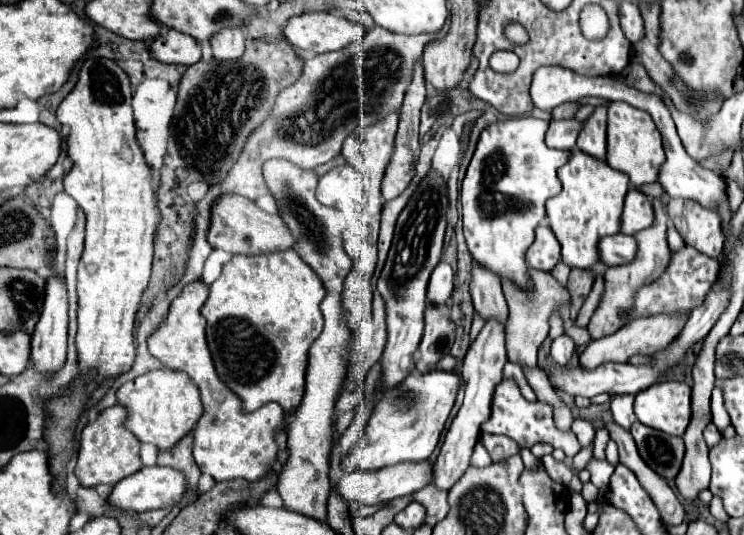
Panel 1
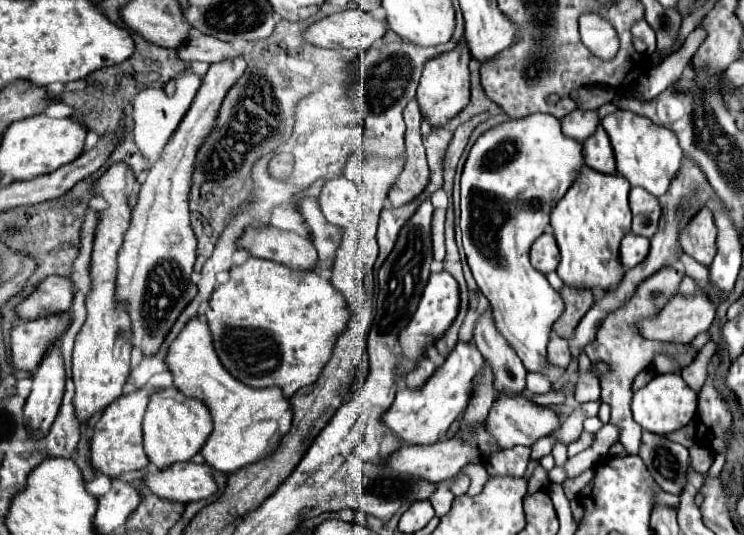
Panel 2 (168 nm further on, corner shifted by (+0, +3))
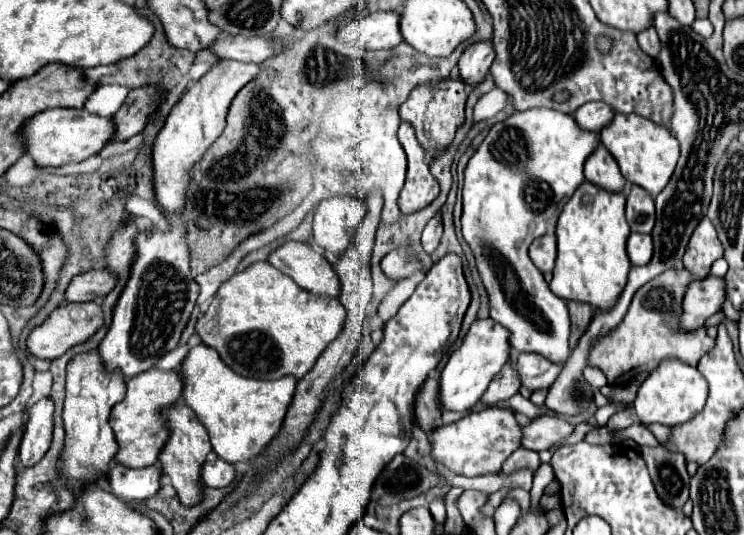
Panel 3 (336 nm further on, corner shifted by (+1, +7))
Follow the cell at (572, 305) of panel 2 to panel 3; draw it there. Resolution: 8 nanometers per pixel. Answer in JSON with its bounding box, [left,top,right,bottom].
[568,303,594,347]

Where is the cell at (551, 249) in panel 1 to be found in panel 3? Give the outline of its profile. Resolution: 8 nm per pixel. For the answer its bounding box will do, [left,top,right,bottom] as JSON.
[530,231,556,273]

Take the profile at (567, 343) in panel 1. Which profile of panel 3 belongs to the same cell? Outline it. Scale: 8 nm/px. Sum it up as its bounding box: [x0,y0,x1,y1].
[516,353,562,391]

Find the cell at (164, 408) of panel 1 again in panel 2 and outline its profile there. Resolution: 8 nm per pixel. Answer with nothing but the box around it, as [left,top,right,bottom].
[143,387,211,469]

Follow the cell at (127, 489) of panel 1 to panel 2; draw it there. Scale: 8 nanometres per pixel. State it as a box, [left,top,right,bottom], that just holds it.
[145,463,217,503]

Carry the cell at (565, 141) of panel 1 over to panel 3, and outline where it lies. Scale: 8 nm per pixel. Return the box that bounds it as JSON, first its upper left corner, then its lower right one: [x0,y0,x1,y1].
[574,101,614,133]

